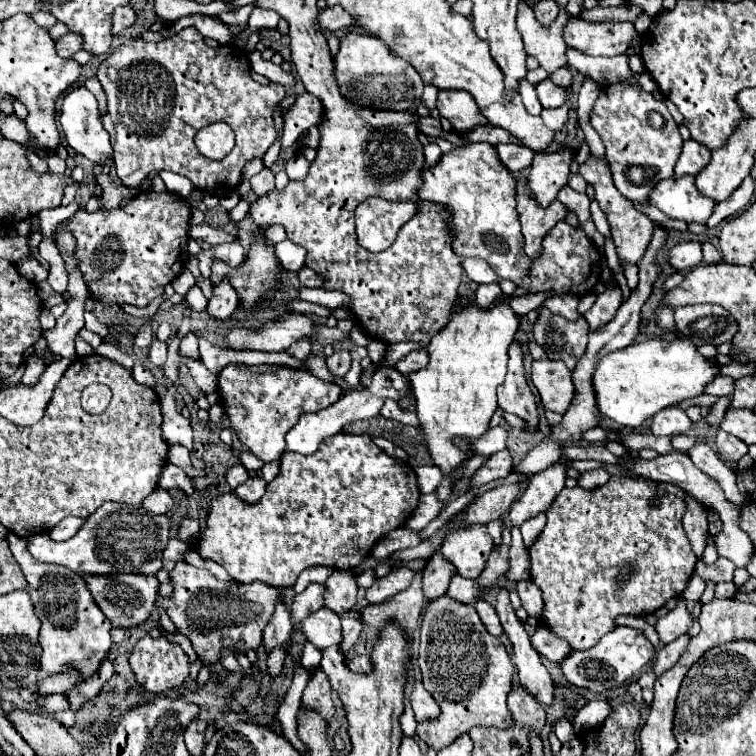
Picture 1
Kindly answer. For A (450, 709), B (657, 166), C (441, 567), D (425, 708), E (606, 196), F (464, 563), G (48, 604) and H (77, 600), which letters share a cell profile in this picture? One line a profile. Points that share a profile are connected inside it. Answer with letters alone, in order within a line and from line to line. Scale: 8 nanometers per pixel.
A
B
C
D
E
F
G H

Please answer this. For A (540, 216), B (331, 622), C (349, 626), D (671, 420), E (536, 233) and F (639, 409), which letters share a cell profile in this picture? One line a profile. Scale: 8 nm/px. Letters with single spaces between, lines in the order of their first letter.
A E
B
C
D
F

